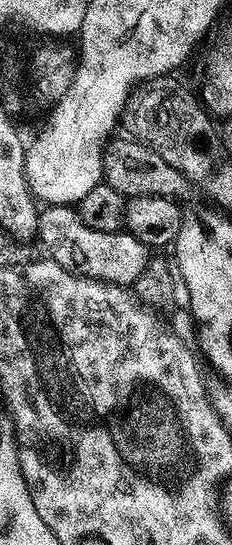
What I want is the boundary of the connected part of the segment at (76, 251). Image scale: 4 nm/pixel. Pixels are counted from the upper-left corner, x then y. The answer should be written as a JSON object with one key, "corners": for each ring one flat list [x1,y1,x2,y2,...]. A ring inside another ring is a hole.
{"corners":[[46,205,38,216,37,238,47,247,49,258,59,263,65,271,73,267,80,269,80,275,89,279,105,279,107,283,133,285,145,268,148,249,135,235,117,231,100,233,88,229,77,210,70,205]]}

